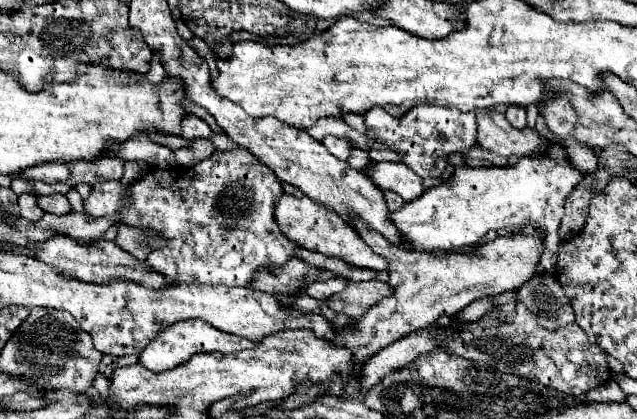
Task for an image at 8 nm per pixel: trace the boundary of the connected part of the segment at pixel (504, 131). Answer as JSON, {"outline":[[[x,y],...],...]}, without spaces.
{"outline":[[[479,110],[477,116],[477,144],[485,150],[491,150],[499,156],[517,156],[533,154],[537,156],[539,150],[543,150],[549,142],[541,140],[535,130],[525,128],[517,130],[507,124],[507,118],[497,112]]]}

